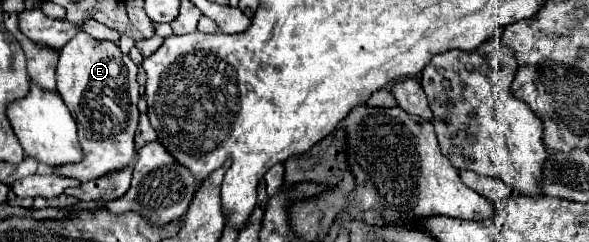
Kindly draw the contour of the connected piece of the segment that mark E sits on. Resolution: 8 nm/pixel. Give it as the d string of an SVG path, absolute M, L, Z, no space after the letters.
M78 31L58 53L58 95L76 117L84 159L82 163L60 167L54 173L74 177L84 183L130 167L136 157L134 133L138 127L138 67L116 43L98 41L86 31Z

